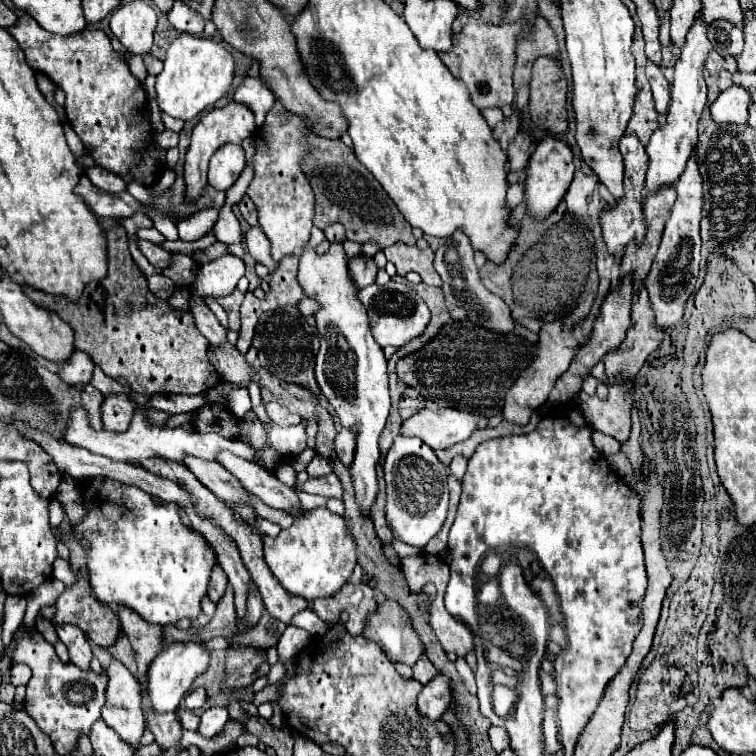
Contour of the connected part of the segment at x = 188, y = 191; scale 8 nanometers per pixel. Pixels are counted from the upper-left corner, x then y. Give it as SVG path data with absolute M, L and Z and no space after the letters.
M229 102L223 108L215 108L209 114L205 114L197 126L193 128L191 134L191 144L189 150L185 154L185 164L183 164L183 178L185 178L185 202L195 202L203 196L203 190L207 186L207 166L209 166L209 158L215 154L215 150L219 150L221 146L225 146L225 142L233 142L239 144L241 140L245 140L247 136L251 136L255 132L255 124L253 124L253 112L237 102Z

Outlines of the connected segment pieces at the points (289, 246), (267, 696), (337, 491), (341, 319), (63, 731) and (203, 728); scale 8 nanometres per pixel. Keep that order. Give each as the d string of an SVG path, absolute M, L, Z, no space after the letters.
M277 100L275 106L267 112L263 128L253 134L257 146L253 160L255 178L247 188L247 196L257 208L259 224L271 242L271 254L275 262L279 262L287 254L301 254L301 250L309 242L309 234L313 228L315 196L299 168L299 162L305 158L307 152L305 142L301 142L303 132L309 132L309 128L303 124L303 118L285 110L283 104Z
M273 684L273 686L267 686L267 688L263 688L261 692L257 692L255 694L255 698L253 698L253 704L255 706L259 706L259 704L263 704L263 702L269 702L269 700L273 700L273 702L277 702L277 688L275 688L277 684Z
M335 474L323 478L309 478L305 484L293 484L293 490L303 490L307 494L323 494L325 498L343 500L343 486Z
M331 242L325 254L317 254L315 248L305 248L299 258L297 280L305 296L315 300L319 306L315 312L315 326L321 336L321 350L315 362L315 380L335 414L341 418L343 428L351 428L357 436L351 474L357 504L361 510L369 512L377 494L377 440L389 414L387 360L383 356L383 348L377 346L369 330L369 316L365 314L365 306L357 302L357 286L353 286L353 278L347 268L347 254L341 242Z
M37 630L29 634L19 634L15 650L9 658L11 664L27 664L33 672L27 682L25 710L27 714L45 730L59 754L69 754L75 750L75 740L83 734L89 734L93 722L101 716L101 706L105 704L105 674L83 672L71 662L61 662L53 644L49 644Z
M211 706L203 712L201 716L201 726L199 726L199 732L205 736L205 738L211 738L215 736L223 726L225 722L229 720L229 710L225 706Z

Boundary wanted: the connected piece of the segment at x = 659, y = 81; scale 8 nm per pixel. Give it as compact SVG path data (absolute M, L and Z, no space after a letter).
M651 60L645 66L645 74L647 74L647 80L653 88L653 98L655 98L657 112L667 114L667 108L669 108L669 82L665 80L661 68L657 64L653 64Z

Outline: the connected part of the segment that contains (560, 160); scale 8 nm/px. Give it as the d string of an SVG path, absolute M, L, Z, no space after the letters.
M545 136L537 144L537 148L531 154L529 164L527 164L525 202L527 202L527 208L529 208L531 216L545 218L545 214L549 216L557 208L557 204L563 200L567 188L571 186L573 172L575 172L575 164L573 164L573 152L571 152L571 148L563 140L559 140L555 136Z

